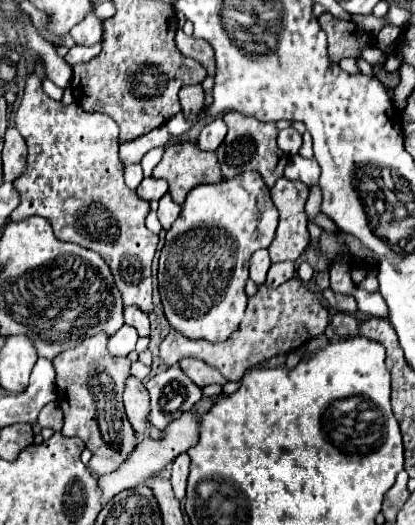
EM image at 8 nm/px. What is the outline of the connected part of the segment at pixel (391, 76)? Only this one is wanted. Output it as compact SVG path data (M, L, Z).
M375 65L373 69L375 69L375 77L377 77L379 81L383 81L385 85L395 87L395 85L399 83L399 73L385 73L385 71L381 71L381 65Z

